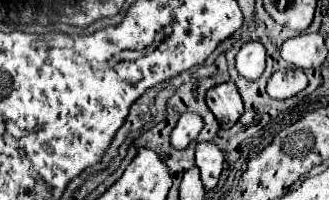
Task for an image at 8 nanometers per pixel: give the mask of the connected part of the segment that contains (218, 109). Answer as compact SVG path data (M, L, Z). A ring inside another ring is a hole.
M233 81L211 87L207 91L207 105L223 129L235 125L235 121L243 115L243 101Z

